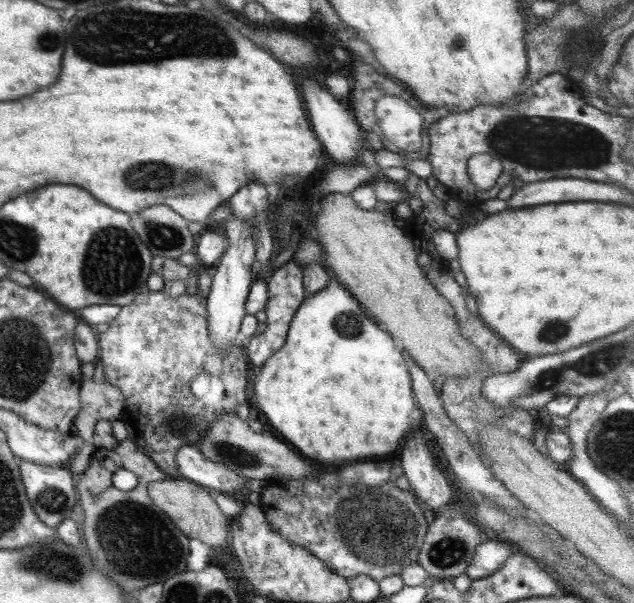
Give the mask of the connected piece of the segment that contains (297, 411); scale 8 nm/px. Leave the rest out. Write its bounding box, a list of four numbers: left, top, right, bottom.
[232,263,413,463]

